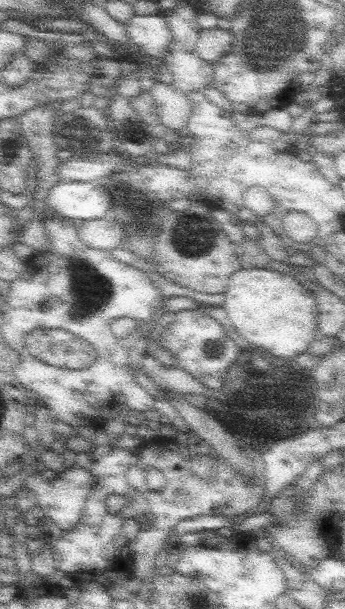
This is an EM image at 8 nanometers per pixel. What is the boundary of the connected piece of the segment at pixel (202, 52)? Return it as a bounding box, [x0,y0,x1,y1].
[197,27,234,65]

